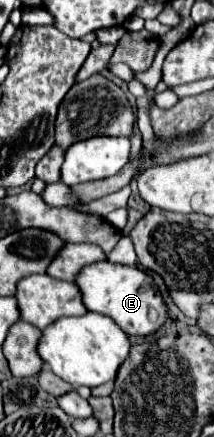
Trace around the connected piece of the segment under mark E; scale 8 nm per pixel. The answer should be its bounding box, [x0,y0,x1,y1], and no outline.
[73,261,167,335]

